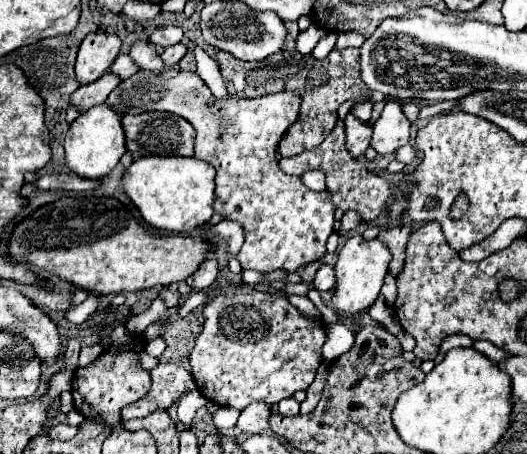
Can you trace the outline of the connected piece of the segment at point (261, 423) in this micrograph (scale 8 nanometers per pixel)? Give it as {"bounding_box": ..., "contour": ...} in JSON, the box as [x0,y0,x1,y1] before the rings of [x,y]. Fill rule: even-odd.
{"bounding_box":[236,403,272,433],"contour":[[[250,403],[246,409],[242,409],[236,427],[242,433],[266,433],[268,431],[268,417],[272,415],[272,407],[266,403]]]}

